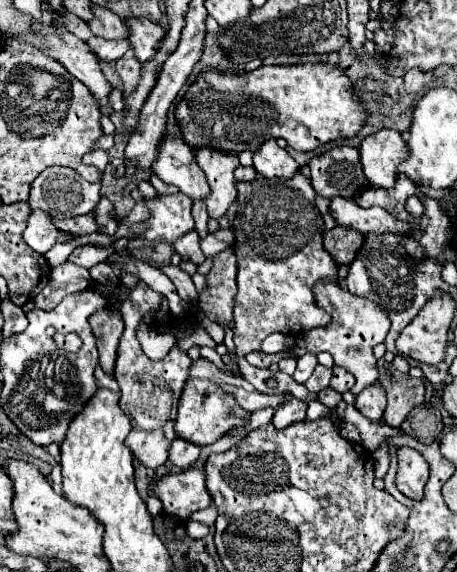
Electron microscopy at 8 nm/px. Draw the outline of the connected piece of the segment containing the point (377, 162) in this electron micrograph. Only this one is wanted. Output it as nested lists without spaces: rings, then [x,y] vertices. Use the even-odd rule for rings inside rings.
[[[381,129],[363,137],[359,147],[363,173],[373,187],[391,189],[397,181],[395,169],[403,157],[407,157],[407,143],[401,139],[401,133],[393,129]]]

